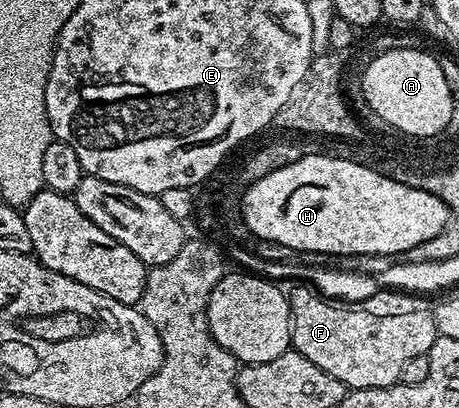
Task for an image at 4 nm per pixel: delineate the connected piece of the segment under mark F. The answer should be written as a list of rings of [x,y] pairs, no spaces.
[[[302,285],[289,291],[291,305],[291,347],[300,351],[313,365],[325,369],[329,377],[337,377],[349,389],[360,387],[394,387],[399,382],[401,365],[413,357],[421,357],[431,350],[437,337],[432,304],[415,295],[402,295],[399,289],[376,290],[374,295],[356,298],[356,303],[328,301],[318,291]]]

